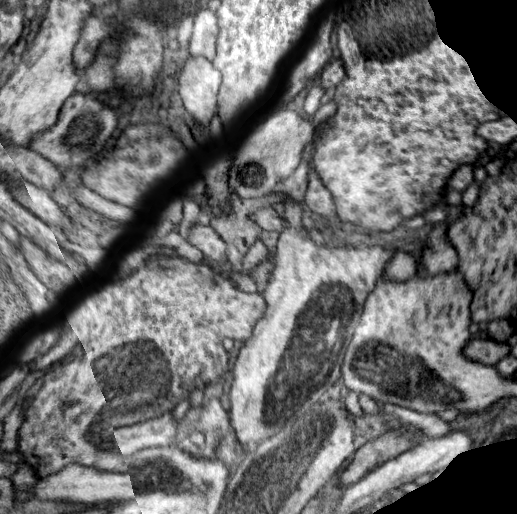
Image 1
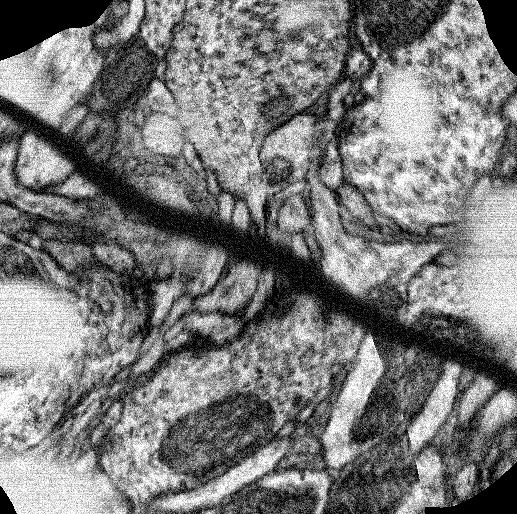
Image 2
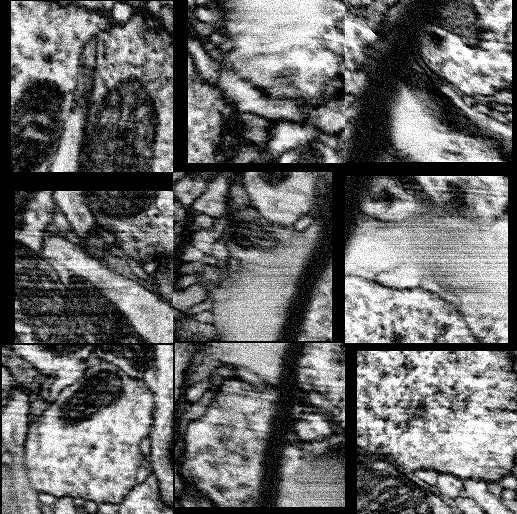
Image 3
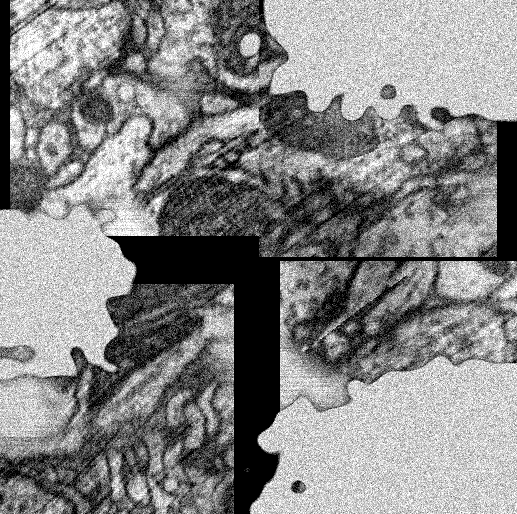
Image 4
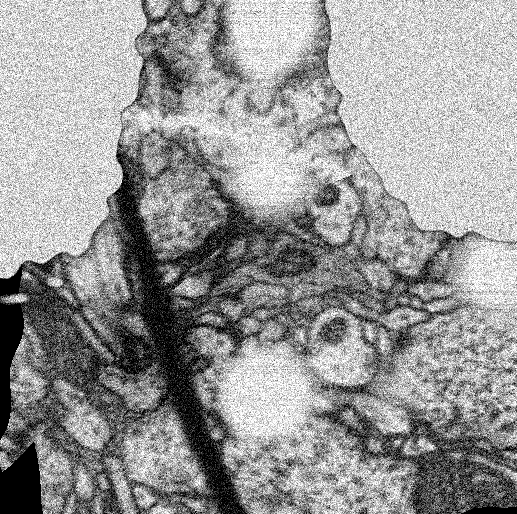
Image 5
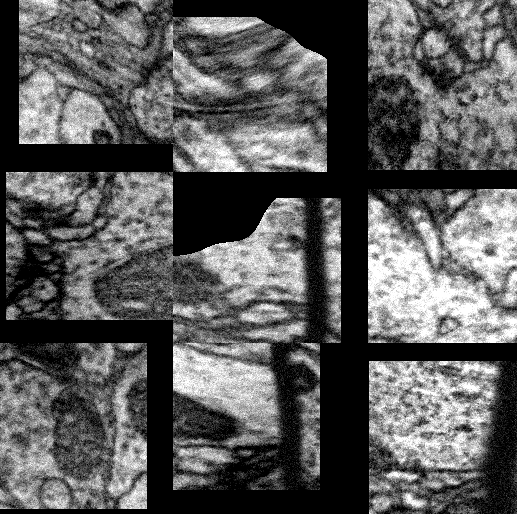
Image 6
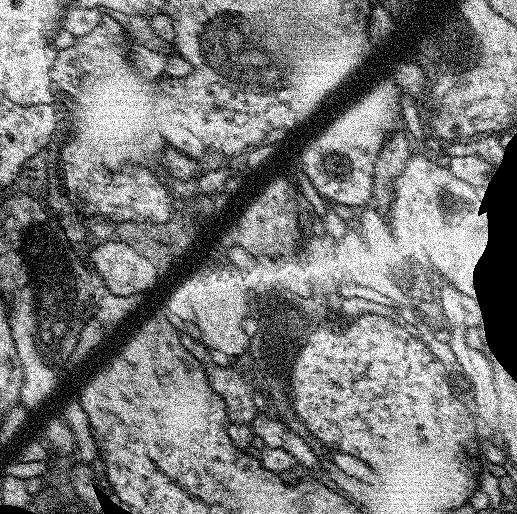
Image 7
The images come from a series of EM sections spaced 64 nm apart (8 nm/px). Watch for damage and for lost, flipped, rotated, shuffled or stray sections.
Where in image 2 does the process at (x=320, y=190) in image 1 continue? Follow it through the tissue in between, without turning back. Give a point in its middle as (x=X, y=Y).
(x=354, y=200)

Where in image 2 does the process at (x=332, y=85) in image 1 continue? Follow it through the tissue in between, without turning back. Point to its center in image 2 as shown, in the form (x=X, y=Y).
(x=359, y=64)

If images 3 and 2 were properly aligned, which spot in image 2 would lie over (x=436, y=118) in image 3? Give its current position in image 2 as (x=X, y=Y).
(x=60, y=71)

